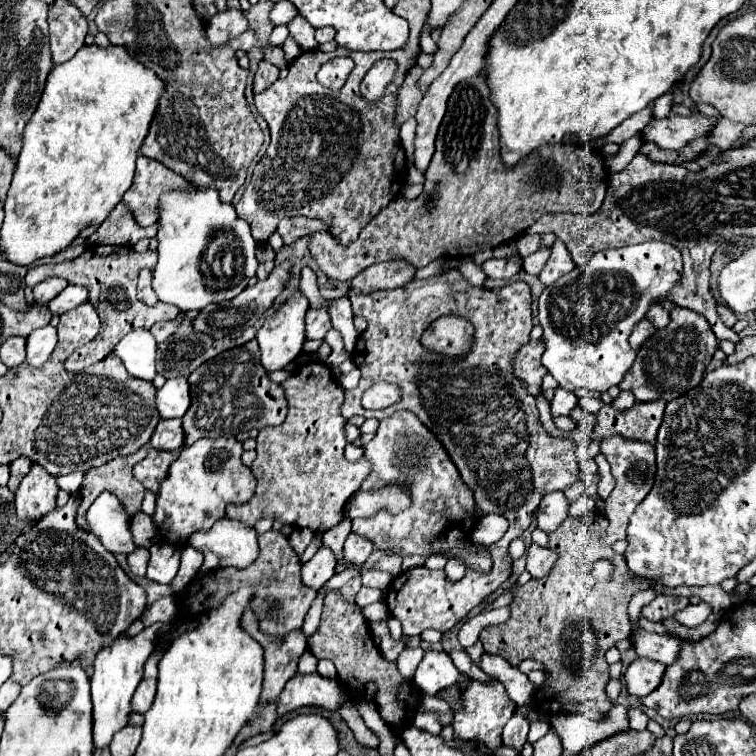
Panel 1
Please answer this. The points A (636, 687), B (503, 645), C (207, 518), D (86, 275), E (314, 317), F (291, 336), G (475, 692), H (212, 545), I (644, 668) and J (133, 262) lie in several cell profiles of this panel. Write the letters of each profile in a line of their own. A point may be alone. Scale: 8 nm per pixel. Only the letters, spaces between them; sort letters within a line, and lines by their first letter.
A I
B
C
D J
E
F
G
H

